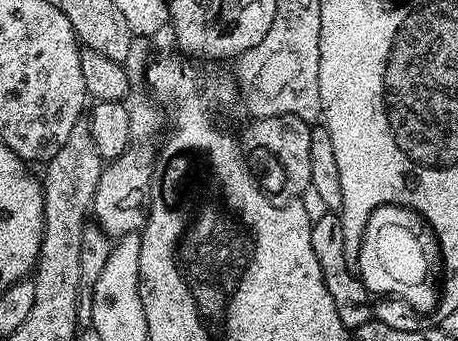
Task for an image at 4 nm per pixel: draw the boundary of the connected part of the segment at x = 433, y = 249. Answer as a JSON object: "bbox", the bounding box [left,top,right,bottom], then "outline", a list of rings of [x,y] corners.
{"bbox":[358,206,442,315],"outline":[[[407,206],[378,207],[364,229],[358,277],[363,280],[369,294],[401,298],[412,309],[409,311],[427,315],[439,304],[442,289],[440,245],[435,232],[421,215]]]}

